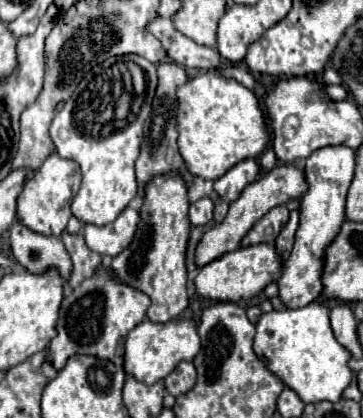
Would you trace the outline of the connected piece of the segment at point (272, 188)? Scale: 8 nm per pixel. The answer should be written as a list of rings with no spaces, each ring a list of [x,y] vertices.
[[[277,165],[275,169],[271,169],[265,177],[261,177],[259,181],[247,185],[241,193],[241,197],[237,201],[231,203],[229,213],[225,217],[225,221],[221,225],[215,225],[213,229],[209,229],[203,239],[197,245],[197,265],[203,267],[209,261],[233,251],[239,247],[241,239],[245,237],[245,233],[263,217],[267,215],[273,207],[277,205],[285,205],[293,199],[301,199],[307,193],[307,181],[305,181],[305,171],[301,165]]]

